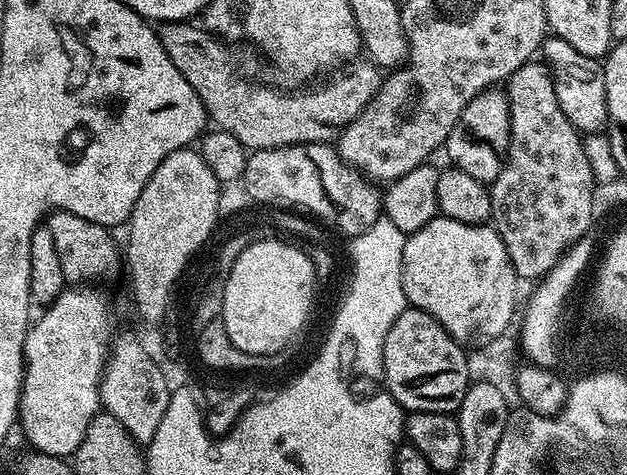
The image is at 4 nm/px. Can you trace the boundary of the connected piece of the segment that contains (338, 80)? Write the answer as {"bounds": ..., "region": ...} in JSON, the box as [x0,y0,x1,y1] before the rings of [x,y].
{"bounds":[157,21,384,151],"region":[[[168,21],[159,24],[157,30],[164,51],[168,51],[168,57],[180,70],[180,75],[184,75],[184,79],[188,79],[188,83],[192,83],[196,95],[200,95],[206,108],[207,118],[219,130],[234,135],[248,151],[275,149],[285,145],[333,142],[347,125],[353,123],[369,107],[370,100],[377,95],[378,88],[384,80],[383,74],[373,61],[355,59],[335,68],[329,76],[322,79],[327,79],[327,81],[319,80],[309,87],[299,88],[302,89],[299,93],[285,93],[282,89],[261,85],[260,82],[250,78],[258,73],[259,58],[253,52],[245,53],[242,50],[245,48],[235,47],[233,44],[223,41],[222,38],[215,37],[213,33],[207,33],[201,24],[190,21]]]}

